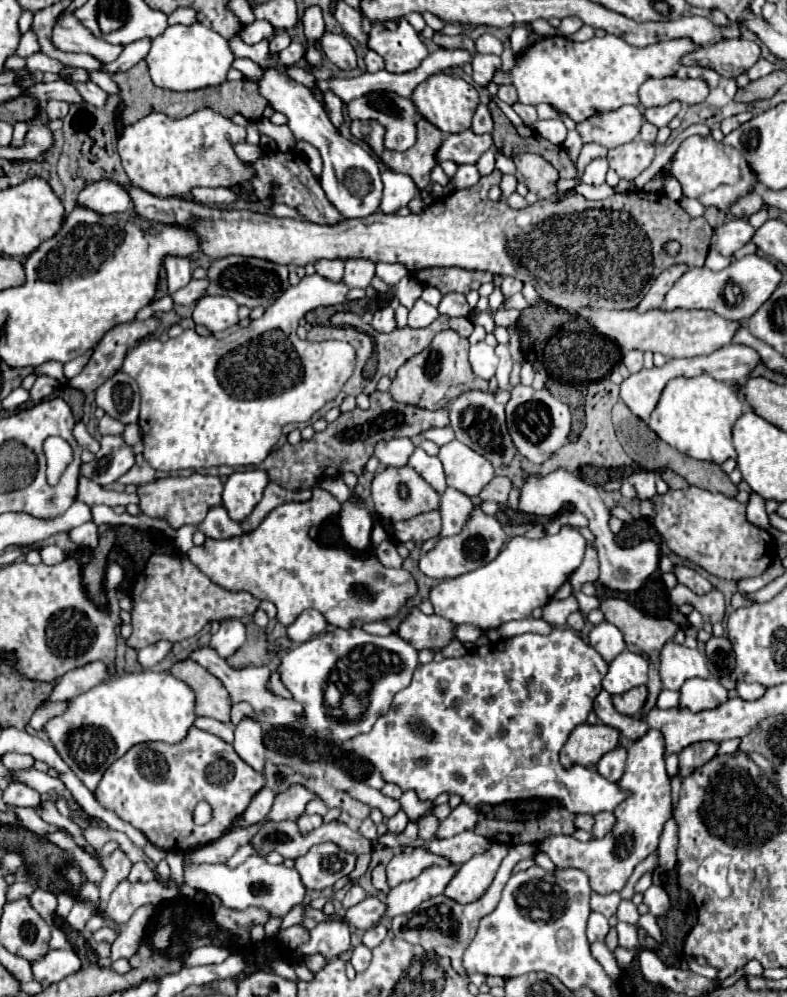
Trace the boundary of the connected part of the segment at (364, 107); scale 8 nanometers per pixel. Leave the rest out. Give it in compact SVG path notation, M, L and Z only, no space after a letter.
M369 92L349 102L349 116L379 122L385 128L385 146L389 150L403 152L415 144L417 108L411 98L395 92Z

